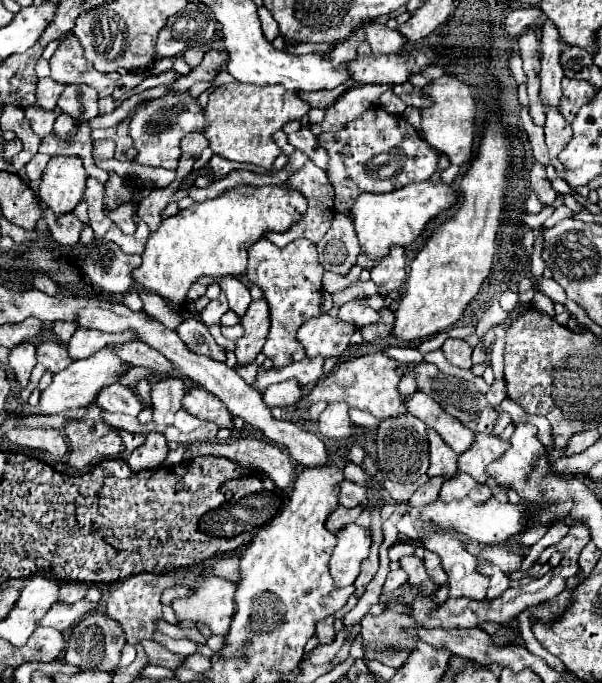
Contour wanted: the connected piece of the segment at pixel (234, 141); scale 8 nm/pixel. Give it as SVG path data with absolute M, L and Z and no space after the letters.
M225 83L209 95L205 107L207 127L203 135L209 139L209 149L215 155L221 155L229 161L253 163L265 169L271 169L275 159L281 155L281 149L275 145L275 131L283 129L285 123L301 119L309 111L297 91L289 91L281 85L251 85L251 83Z

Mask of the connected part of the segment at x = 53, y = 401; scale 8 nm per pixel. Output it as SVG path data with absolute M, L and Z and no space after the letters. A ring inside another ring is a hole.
M101 349L87 359L73 361L61 373L53 375L51 385L41 393L39 411L45 415L51 415L51 413L63 413L65 409L73 409L73 407L85 407L95 401L97 393L103 387L107 387L109 383L115 383L119 379L119 375L125 371L127 371L127 363L123 363L111 349Z

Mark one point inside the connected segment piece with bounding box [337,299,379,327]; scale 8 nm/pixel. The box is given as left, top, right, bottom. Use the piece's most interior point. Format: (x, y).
(355, 312)

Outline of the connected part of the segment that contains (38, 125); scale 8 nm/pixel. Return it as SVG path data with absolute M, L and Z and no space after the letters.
M27 107L27 109L25 109L25 117L27 117L27 121L29 121L31 127L33 127L33 131L35 131L39 137L45 137L45 135L49 135L49 133L53 131L53 123L55 123L55 119L59 117L59 113L61 113L59 107L51 109L51 111L43 111L43 109L39 109L39 107Z

